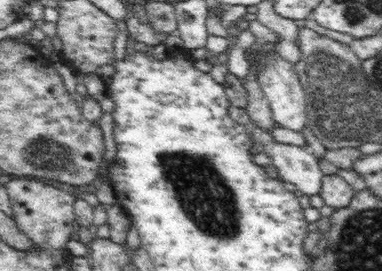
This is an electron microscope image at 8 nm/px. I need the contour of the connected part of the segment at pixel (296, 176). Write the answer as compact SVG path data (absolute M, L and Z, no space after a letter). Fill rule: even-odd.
M253 122L245 125L251 135L251 144L260 142L265 154L270 156L271 165L277 168L280 182L304 195L320 195L323 172L313 152L299 147L273 141L273 130L261 129Z

